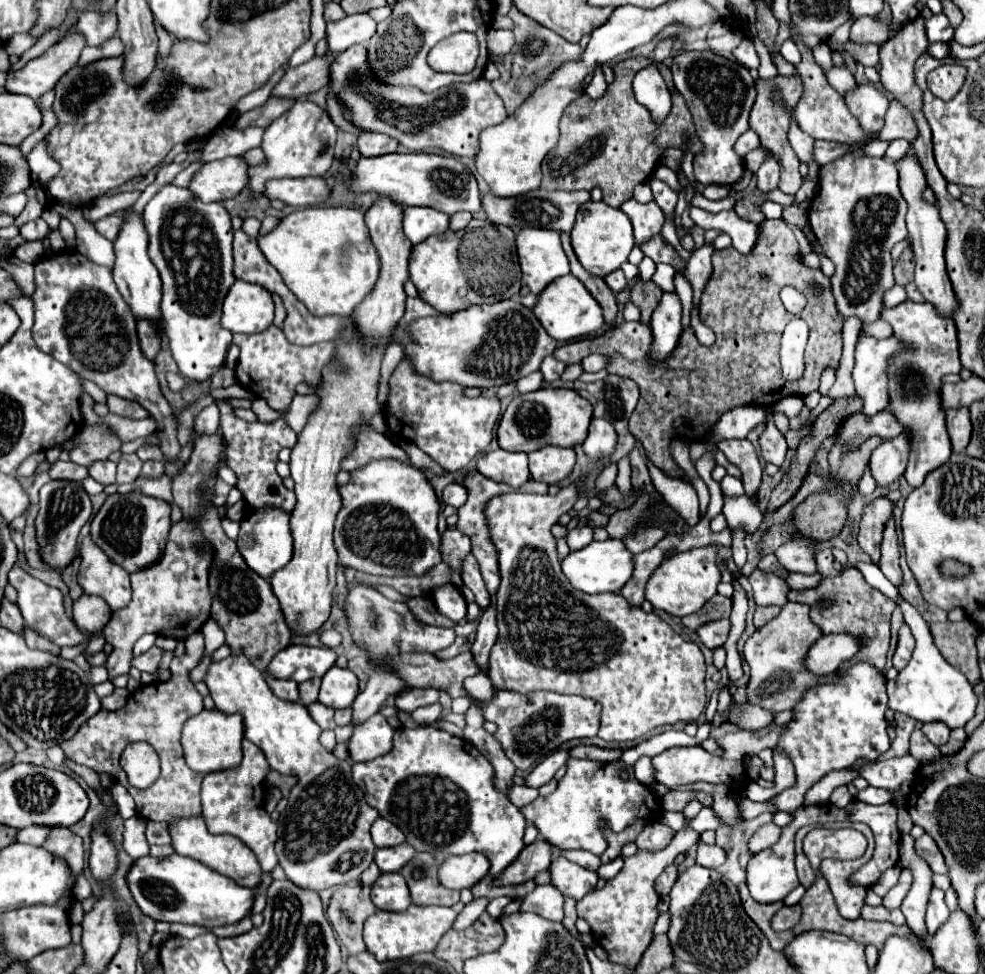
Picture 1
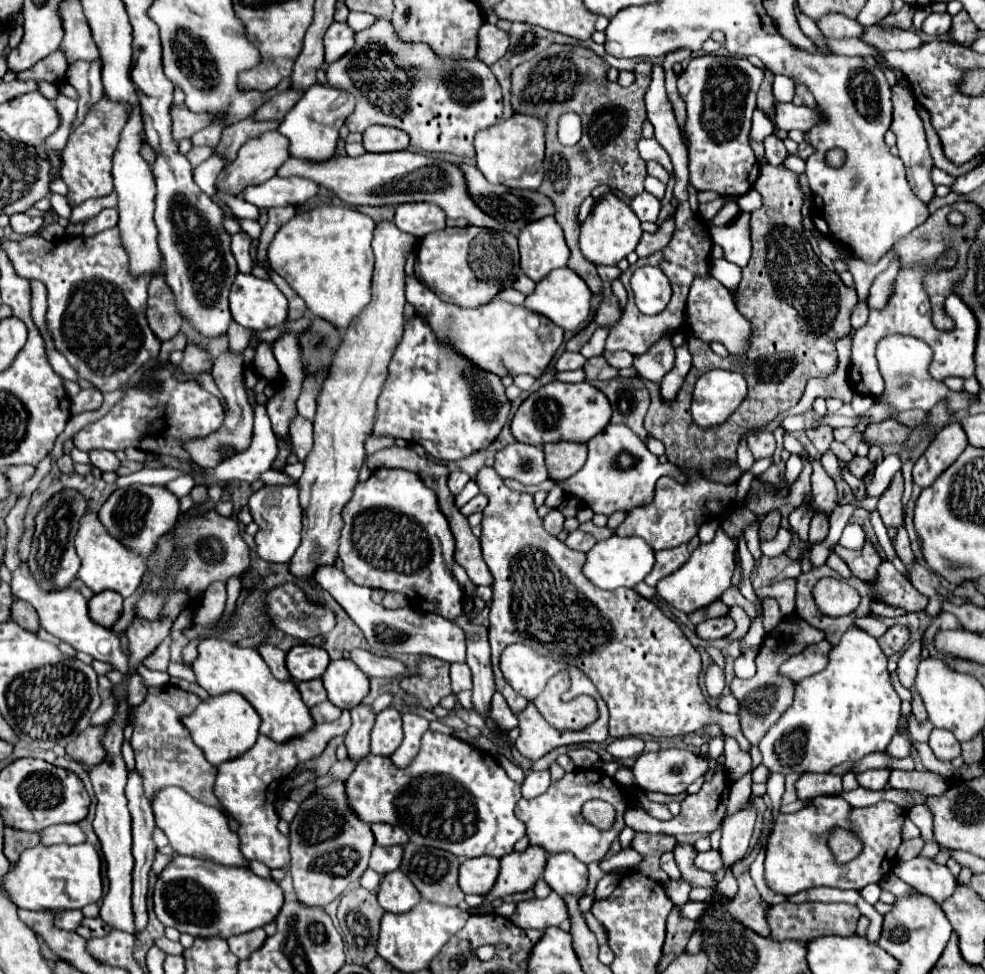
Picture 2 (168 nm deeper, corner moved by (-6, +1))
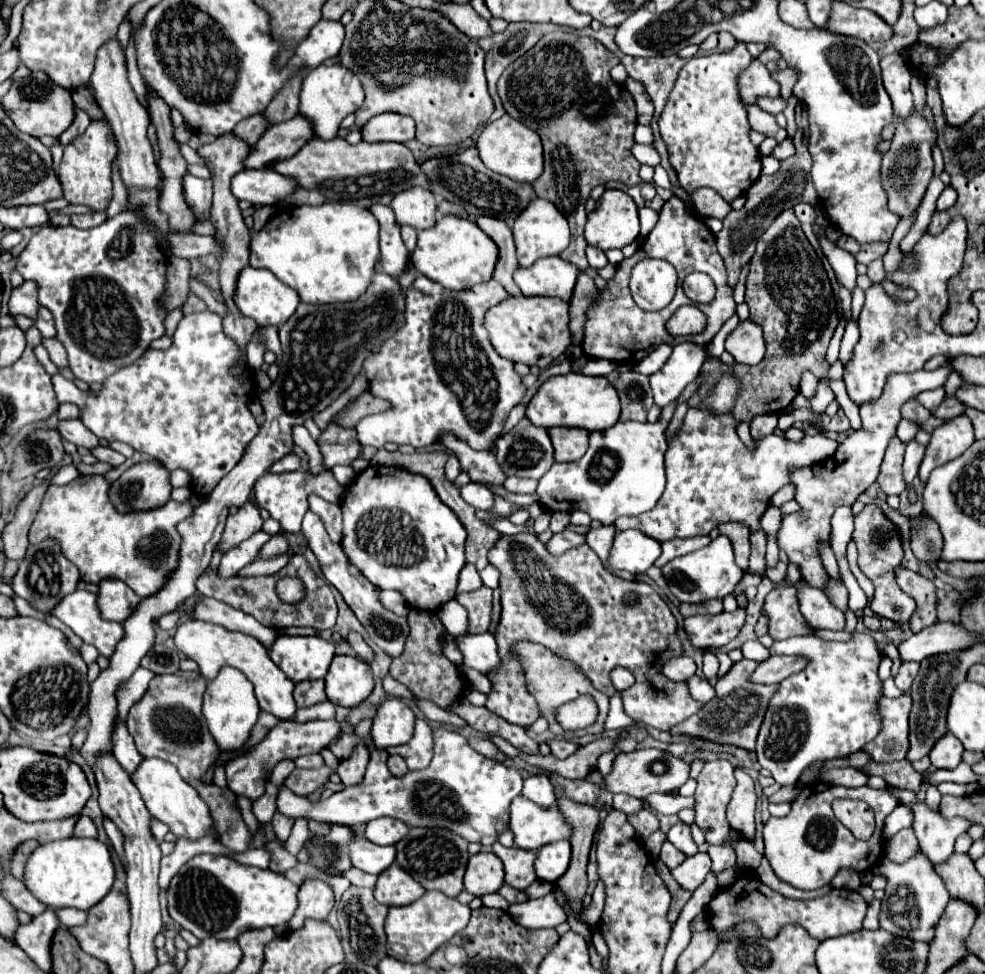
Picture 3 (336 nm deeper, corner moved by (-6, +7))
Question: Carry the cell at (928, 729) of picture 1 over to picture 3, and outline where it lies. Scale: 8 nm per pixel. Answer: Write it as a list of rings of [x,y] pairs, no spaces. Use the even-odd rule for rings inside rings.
[[[946,732],[946,736],[942,736],[930,750],[930,760],[936,768],[956,768],[962,760],[962,752],[962,742],[958,742],[954,734]]]

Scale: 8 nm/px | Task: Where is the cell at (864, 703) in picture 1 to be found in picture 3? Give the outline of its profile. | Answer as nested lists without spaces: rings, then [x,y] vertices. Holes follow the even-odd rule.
[[[852,632],[852,640],[848,642],[828,642],[816,636],[798,636],[774,642],[770,648],[772,654],[802,654],[810,662],[808,666],[788,676],[780,682],[780,688],[770,700],[768,712],[764,716],[756,756],[762,768],[772,772],[772,778],[782,784],[796,784],[798,776],[804,772],[806,766],[818,760],[832,760],[832,758],[846,758],[854,752],[860,752],[868,740],[874,740],[882,730],[882,716],[878,716],[878,700],[882,700],[882,680],[878,678],[878,664],[880,664],[880,650],[876,640],[864,632]]]

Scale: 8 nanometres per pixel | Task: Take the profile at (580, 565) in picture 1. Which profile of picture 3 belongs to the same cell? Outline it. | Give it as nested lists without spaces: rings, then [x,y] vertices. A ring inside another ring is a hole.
[[[638,530],[616,532],[608,556],[608,568],[612,572],[626,570],[632,574],[644,574],[656,562],[660,552],[660,544]]]

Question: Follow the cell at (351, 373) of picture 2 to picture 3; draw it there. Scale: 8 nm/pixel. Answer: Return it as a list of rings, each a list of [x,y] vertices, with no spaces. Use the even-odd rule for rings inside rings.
[[[330,420],[328,426],[322,430],[318,438],[318,448],[326,470],[332,470],[338,464],[352,464],[362,450],[362,446],[358,444],[356,430],[342,428],[340,424],[334,424],[334,420]]]

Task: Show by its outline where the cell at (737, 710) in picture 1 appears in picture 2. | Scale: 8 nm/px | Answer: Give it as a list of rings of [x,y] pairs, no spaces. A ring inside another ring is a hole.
[[[724,694],[718,698],[716,702],[716,708],[720,712],[730,712],[730,714],[736,714],[738,712],[738,704],[736,704],[736,698],[732,694]]]

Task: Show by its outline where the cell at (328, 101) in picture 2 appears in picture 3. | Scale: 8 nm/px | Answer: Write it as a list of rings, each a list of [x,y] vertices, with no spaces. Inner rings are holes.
[[[320,64],[320,66],[312,68],[308,72],[308,76],[304,78],[298,114],[304,116],[306,120],[310,120],[314,138],[330,140],[330,138],[336,138],[340,122],[348,114],[352,114],[358,106],[362,106],[362,102],[364,102],[364,90],[362,90],[362,84],[356,74],[352,74],[348,68],[338,66],[338,64],[336,66]]]

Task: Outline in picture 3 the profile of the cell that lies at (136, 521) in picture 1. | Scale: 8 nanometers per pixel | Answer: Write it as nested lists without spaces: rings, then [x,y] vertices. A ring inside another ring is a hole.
[[[156,460],[134,464],[110,486],[110,502],[116,512],[146,512],[170,500],[170,472]]]

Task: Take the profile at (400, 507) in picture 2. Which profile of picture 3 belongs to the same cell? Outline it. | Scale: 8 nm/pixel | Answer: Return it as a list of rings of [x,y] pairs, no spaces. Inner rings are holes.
[[[368,466],[360,472],[354,482],[346,488],[344,500],[340,504],[344,516],[342,530],[342,550],[350,558],[350,564],[360,570],[376,588],[380,590],[398,590],[412,608],[436,612],[446,600],[452,600],[456,594],[458,574],[464,568],[464,542],[466,530],[460,520],[442,504],[432,484],[420,476],[406,472],[402,468],[390,466]]]

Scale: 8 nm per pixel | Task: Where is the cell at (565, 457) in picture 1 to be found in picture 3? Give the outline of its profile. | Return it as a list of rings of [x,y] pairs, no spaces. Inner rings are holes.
[[[550,428],[550,440],[554,444],[556,462],[574,462],[586,454],[588,432],[580,428]]]

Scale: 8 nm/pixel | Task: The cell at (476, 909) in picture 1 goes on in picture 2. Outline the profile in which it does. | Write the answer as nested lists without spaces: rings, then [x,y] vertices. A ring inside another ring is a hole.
[[[528,846],[524,852],[512,852],[500,858],[500,876],[492,888],[492,892],[486,896],[486,902],[478,906],[480,914],[492,912],[492,902],[516,892],[526,892],[534,888],[536,880],[542,876],[542,870],[546,866],[546,852],[540,846]]]

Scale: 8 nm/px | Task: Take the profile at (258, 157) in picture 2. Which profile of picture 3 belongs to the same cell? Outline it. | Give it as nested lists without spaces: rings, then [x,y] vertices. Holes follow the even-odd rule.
[[[294,116],[288,122],[274,124],[274,128],[268,128],[260,136],[258,144],[252,146],[244,160],[244,168],[258,170],[274,164],[276,160],[286,160],[294,156],[310,138],[310,122],[302,116]]]

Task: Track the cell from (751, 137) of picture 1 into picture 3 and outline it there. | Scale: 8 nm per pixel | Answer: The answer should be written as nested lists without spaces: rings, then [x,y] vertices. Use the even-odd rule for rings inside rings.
[[[754,60],[750,68],[746,68],[740,74],[738,86],[740,86],[740,96],[746,104],[756,104],[758,96],[770,96],[770,98],[780,96],[780,86],[772,80],[766,66],[760,64],[758,60]]]

